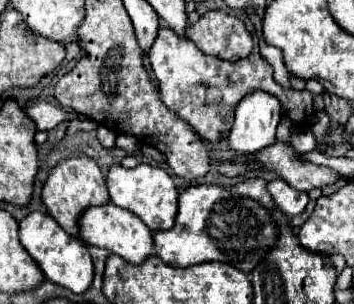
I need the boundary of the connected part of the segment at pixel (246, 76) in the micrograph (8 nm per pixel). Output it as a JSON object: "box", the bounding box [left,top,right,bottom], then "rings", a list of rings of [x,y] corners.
{"box":[148,28,314,144],"rings":[[[160,28],[156,42],[148,52],[148,58],[156,74],[158,92],[164,106],[170,108],[186,124],[190,124],[206,144],[218,144],[230,132],[230,126],[234,124],[234,106],[238,106],[238,102],[246,94],[252,94],[256,90],[274,94],[280,100],[282,116],[298,126],[306,122],[306,110],[308,118],[314,118],[312,94],[306,90],[286,90],[276,84],[272,78],[272,66],[260,54],[250,54],[242,60],[228,62],[202,54],[190,40],[176,36],[170,28]]]}

